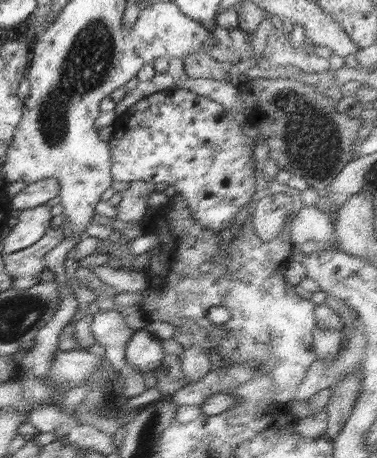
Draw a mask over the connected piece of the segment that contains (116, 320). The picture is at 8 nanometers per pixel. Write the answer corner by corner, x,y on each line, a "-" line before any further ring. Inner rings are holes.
101,310
94,313
91,333
95,337
95,342
105,349
105,359
111,363
112,369
121,373
123,367
127,365
126,346
135,329
129,327
119,311

